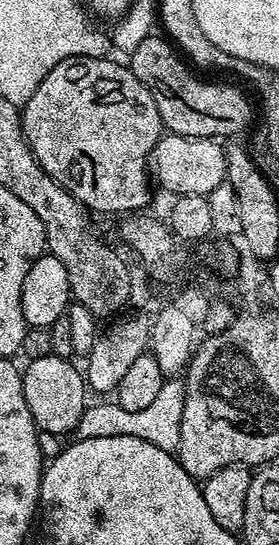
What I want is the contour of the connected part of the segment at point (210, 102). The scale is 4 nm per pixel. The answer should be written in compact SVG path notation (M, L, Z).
M153 34L142 38L138 50L130 53L130 60L133 74L138 82L142 82L142 86L146 86L146 90L150 90L150 98L154 98L154 106L158 106L161 125L171 135L211 140L236 138L241 135L239 132L247 130L252 120L252 104L247 96L249 93L235 83L215 84L212 81L215 79L197 74L163 35Z

